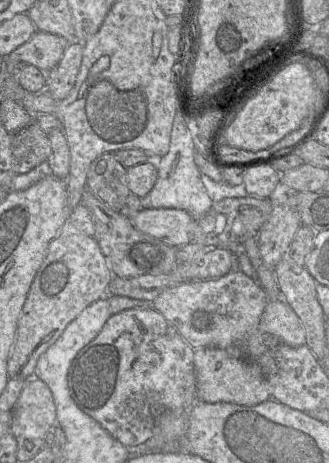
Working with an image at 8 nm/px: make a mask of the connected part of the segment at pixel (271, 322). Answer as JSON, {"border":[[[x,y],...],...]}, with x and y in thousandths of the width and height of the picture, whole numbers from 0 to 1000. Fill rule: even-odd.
{"border":[[[818,648],[787,706],[872,745],[903,749],[930,743],[921,700],[863,648]]]}

